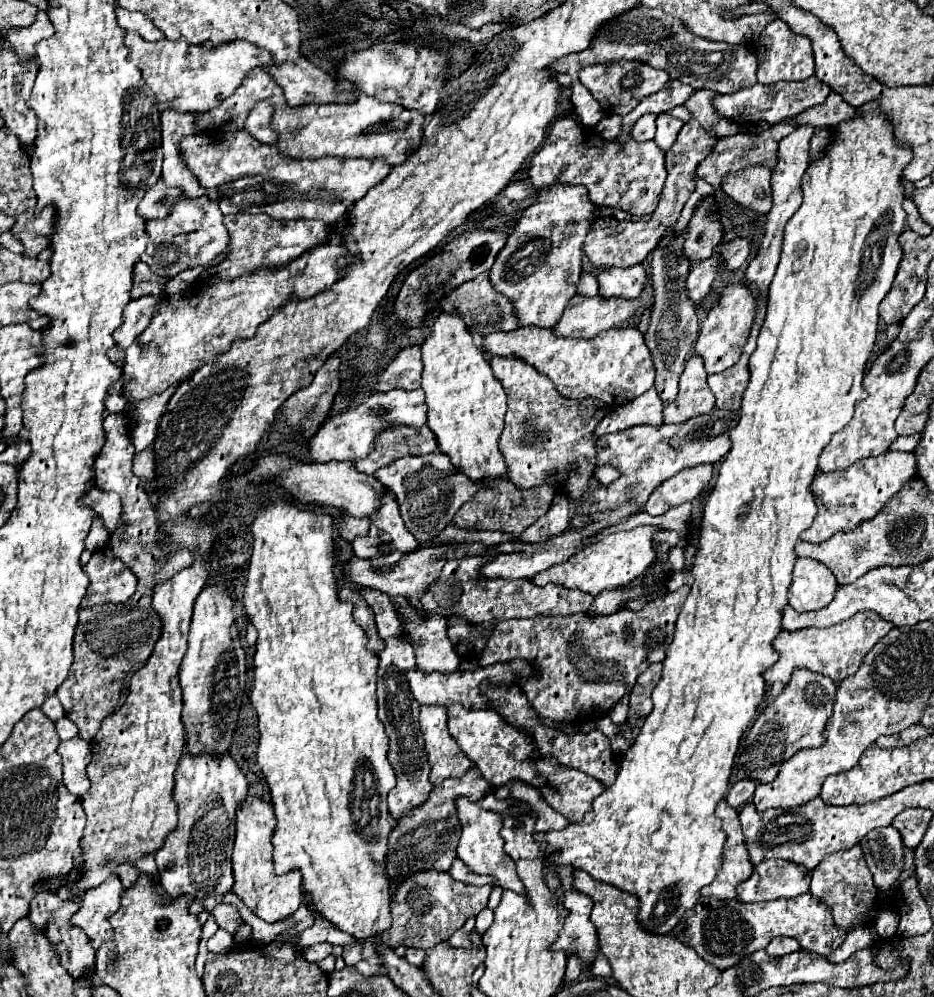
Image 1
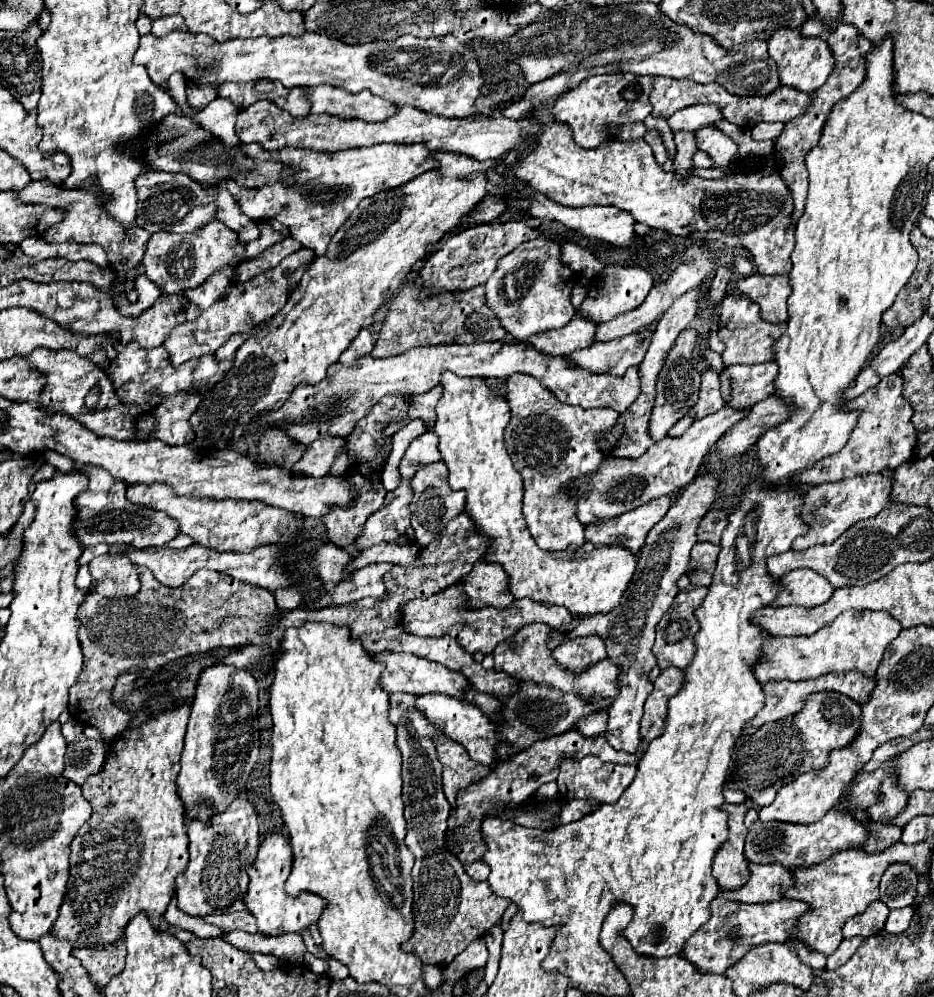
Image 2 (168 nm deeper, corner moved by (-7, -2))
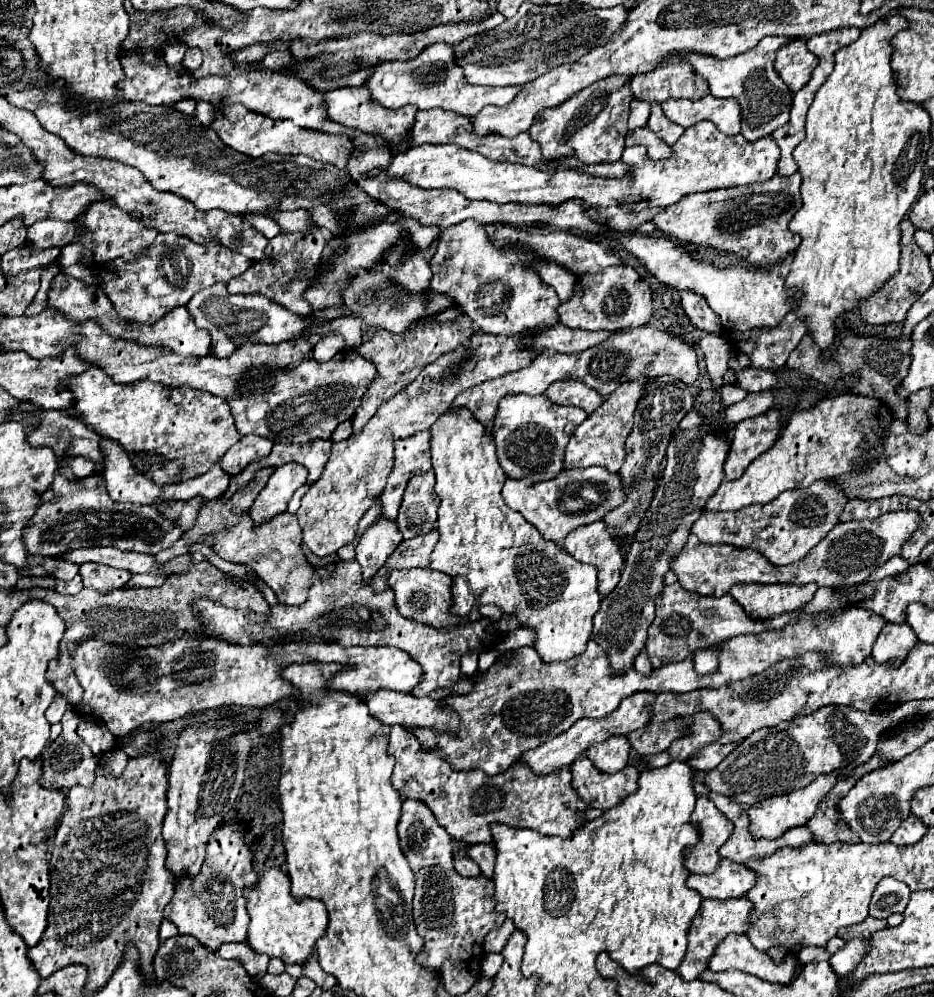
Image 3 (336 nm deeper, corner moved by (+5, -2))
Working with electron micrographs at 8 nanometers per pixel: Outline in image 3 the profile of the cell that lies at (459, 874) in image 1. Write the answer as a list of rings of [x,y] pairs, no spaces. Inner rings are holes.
[[[458,858],[454,860],[454,868],[460,876],[466,876],[466,878],[476,878],[480,874],[480,868],[470,860],[470,858]]]

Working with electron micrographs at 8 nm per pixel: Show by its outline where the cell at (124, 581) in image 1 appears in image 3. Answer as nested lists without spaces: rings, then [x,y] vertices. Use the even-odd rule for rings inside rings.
[[[94,562],[82,564],[80,576],[82,576],[84,586],[94,588],[98,592],[110,592],[110,590],[116,590],[116,588],[124,588],[126,582],[130,580],[128,570],[118,570],[118,568],[94,564]]]

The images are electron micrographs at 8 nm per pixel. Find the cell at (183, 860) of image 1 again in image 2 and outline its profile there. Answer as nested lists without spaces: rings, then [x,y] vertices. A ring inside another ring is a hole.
[[[240,794],[226,812],[218,814],[206,824],[200,820],[188,822],[190,862],[188,868],[176,878],[178,908],[188,916],[208,916],[228,910],[234,902],[244,900],[248,892],[246,866],[254,862],[254,852],[260,846],[256,812],[246,794]]]

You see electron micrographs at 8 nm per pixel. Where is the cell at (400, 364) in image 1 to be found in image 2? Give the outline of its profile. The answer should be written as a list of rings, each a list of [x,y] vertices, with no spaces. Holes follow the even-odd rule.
[[[480,342],[480,344],[442,344],[442,346],[422,346],[412,348],[400,356],[392,358],[372,358],[362,356],[354,366],[332,364],[328,376],[316,384],[300,384],[288,398],[288,402],[274,412],[256,418],[256,426],[284,426],[288,438],[300,444],[312,444],[318,438],[346,438],[364,414],[378,404],[386,394],[424,394],[440,384],[440,374],[444,370],[456,376],[480,376],[480,378],[508,378],[512,374],[534,376],[544,388],[548,388],[560,402],[576,404],[582,408],[612,408],[622,414],[640,394],[640,376],[636,368],[630,368],[626,376],[616,378],[610,374],[590,374],[582,368],[566,366],[564,356],[546,356],[534,348],[524,348],[522,344],[500,344],[500,342]]]

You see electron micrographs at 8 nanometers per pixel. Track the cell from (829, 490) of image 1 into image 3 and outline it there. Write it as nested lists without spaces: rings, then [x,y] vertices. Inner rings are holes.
[[[816,480],[806,490],[786,490],[766,504],[744,506],[736,512],[704,510],[692,524],[692,534],[704,544],[750,546],[764,554],[772,564],[792,564],[808,554],[838,522],[848,496],[834,480]]]

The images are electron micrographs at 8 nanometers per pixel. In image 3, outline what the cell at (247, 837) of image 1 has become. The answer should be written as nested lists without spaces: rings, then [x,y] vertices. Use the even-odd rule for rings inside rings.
[[[276,866],[260,874],[254,888],[246,888],[244,896],[248,898],[246,910],[250,914],[248,924],[248,944],[252,950],[268,954],[272,958],[282,958],[286,964],[302,964],[314,948],[314,942],[324,936],[328,924],[328,912],[320,900],[296,900],[290,894],[290,878]]]

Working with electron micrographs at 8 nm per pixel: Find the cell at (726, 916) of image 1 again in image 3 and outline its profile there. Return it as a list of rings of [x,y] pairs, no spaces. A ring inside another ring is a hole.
[[[732,898],[726,902],[716,902],[716,900],[702,900],[702,906],[688,930],[688,950],[678,966],[678,974],[682,980],[694,980],[698,978],[706,968],[708,960],[718,948],[718,944],[728,936],[728,934],[746,934],[752,928],[750,922],[750,912],[752,912],[752,902],[748,898]]]

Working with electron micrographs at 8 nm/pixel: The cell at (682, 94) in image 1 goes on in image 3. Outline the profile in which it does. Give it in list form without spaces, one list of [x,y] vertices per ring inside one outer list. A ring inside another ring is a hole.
[[[686,62],[658,66],[652,72],[634,76],[634,98],[650,104],[662,104],[668,98],[700,100],[708,94],[708,84],[700,76],[692,76]]]

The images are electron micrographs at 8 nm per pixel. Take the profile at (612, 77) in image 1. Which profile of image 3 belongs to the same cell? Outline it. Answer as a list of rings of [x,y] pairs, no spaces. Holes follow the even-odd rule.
[[[610,76],[602,78],[588,86],[588,90],[580,90],[562,102],[556,108],[540,110],[532,122],[530,136],[542,148],[544,158],[562,158],[562,156],[578,156],[584,164],[596,162],[616,162],[624,152],[624,134],[628,132],[626,120],[630,116],[630,102],[634,94],[630,90],[630,78]]]

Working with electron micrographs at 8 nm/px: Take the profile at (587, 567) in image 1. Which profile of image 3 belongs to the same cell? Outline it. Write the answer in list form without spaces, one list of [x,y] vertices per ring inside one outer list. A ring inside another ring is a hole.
[[[464,406],[448,408],[438,416],[430,428],[430,452],[432,470],[436,474],[436,494],[440,498],[436,522],[440,540],[430,556],[430,568],[446,572],[454,578],[452,610],[458,616],[466,616],[474,606],[496,604],[504,608],[506,614],[514,612],[522,626],[536,630],[538,636],[534,648],[544,662],[566,660],[580,654],[590,640],[592,618],[600,610],[602,602],[598,592],[598,568],[578,562],[564,548],[544,540],[536,528],[532,528],[518,512],[506,506],[500,494],[506,474],[498,464],[492,436],[470,410],[464,410]]]

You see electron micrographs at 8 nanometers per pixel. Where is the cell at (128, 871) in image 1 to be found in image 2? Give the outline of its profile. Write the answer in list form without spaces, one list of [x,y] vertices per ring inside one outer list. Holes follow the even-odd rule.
[[[248,910],[242,912],[230,912],[230,914],[212,914],[204,918],[210,924],[216,924],[224,930],[244,930],[244,932],[256,932],[256,920]]]

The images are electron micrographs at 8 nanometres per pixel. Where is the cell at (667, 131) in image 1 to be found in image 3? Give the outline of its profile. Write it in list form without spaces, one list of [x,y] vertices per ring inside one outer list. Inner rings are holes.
[[[706,96],[702,100],[668,100],[660,104],[664,116],[682,128],[690,128],[696,122],[710,120],[720,132],[734,136],[740,132],[740,104],[734,98]]]

